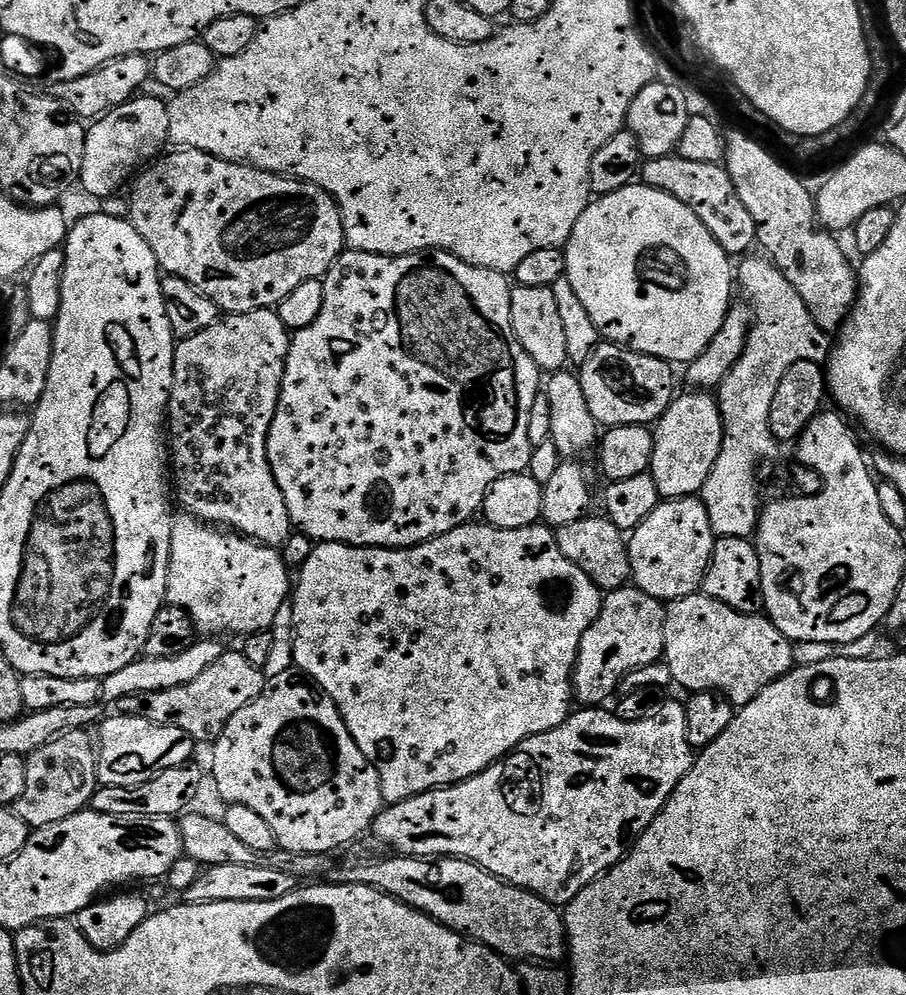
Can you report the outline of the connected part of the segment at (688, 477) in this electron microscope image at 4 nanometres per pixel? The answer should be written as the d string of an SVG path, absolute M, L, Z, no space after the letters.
M688 390L685 396L684 393L677 395L676 399L672 401L672 405L666 410L666 414L656 421L652 437L654 438L654 458L652 459L650 471L654 482L658 486L661 497L664 500L681 500L683 496L696 496L697 494L703 493L706 482L718 462L718 456L722 450L722 442L724 441L724 414L720 410L719 399L708 390Z

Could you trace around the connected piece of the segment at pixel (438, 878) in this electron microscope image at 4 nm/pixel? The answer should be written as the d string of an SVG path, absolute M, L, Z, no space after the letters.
M389 855L389 860L368 860L365 864L352 864L349 868L336 868L330 876L333 884L357 884L370 886L382 894L402 901L406 906L425 912L427 916L468 937L494 949L509 961L528 960L524 962L560 962L565 959L568 950L568 931L564 929L561 909L527 892L525 888L515 888L505 880L499 880L473 860L461 860L459 856L442 856L439 858L421 858L418 856Z

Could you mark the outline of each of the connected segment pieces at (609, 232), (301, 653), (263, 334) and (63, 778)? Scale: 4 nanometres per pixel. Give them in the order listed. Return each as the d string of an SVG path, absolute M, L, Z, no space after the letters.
M643 182L593 199L582 218L578 218L578 226L574 226L563 254L568 267L566 278L574 286L574 294L578 294L582 306L586 306L601 337L624 348L662 358L673 366L687 366L708 349L734 303L734 264L728 252L718 246L714 234L702 226L694 210Z
M469 522L450 530L441 536L435 536L433 540L427 540L424 544L416 544L412 548L356 548L352 544L321 544L317 543L312 549L310 558L298 570L300 577L295 577L294 591L291 593L290 601L294 606L294 652L295 667L303 675L307 676L317 688L321 688L331 700L336 703L358 750L366 754L368 761L375 766L382 782L382 792L384 799L388 804L397 804L403 800L414 798L423 792L429 792L435 788L451 788L454 784L460 784L464 780L477 776L480 772L485 772L492 764L499 764L510 752L515 752L516 747L532 736L546 734L558 726L562 726L568 720L574 711L574 689L572 687L572 674L576 671L576 659L582 646L582 638L586 630L598 618L600 606L602 603L602 590L596 583L585 574L566 554L562 554L562 546L558 546L558 538L553 529L545 526L543 523L531 524L518 530L506 530L505 528L496 528L493 524L487 522Z
M263 308L257 312L242 312L228 314L217 320L214 326L202 330L202 334L194 334L190 338L179 341L174 354L174 386L172 387L172 401L168 403L167 431L170 433L170 476L174 481L175 491L178 493L178 504L185 513L203 520L205 524L223 526L241 536L246 536L258 544L269 546L284 545L289 536L293 535L294 525L290 514L286 510L286 498L282 498L282 490L274 478L274 470L268 461L268 431L278 406L280 387L284 377L284 364L288 360L288 346L290 330L282 322L279 311Z
M84 730L67 732L65 736L50 741L46 746L42 746L38 751L27 757L26 791L22 794L19 802L14 805L14 811L28 823L29 829L45 828L54 822L62 822L73 816L74 813L87 809L91 805L92 796L98 787L96 774L98 748L93 737L91 740L86 733L87 731Z

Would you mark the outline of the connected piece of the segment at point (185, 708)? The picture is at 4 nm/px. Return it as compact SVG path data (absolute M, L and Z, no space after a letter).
M225 650L222 658L218 658L218 662L209 666L199 678L194 678L194 682L186 682L186 686L178 686L174 690L124 697L118 703L119 711L125 716L146 718L155 724L186 730L186 734L197 742L215 742L226 730L230 718L258 699L266 683L263 668L254 666L254 662L240 662L243 657L243 651Z

